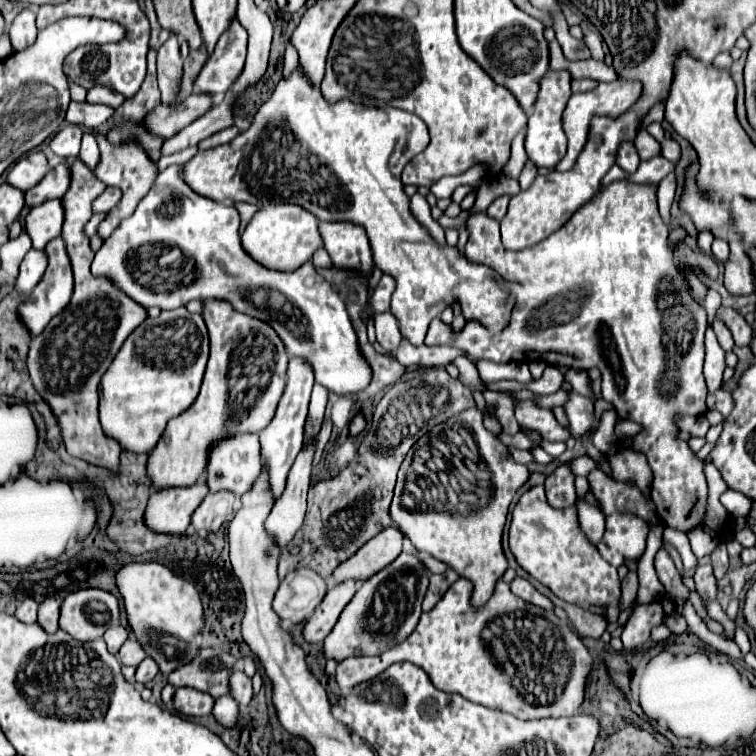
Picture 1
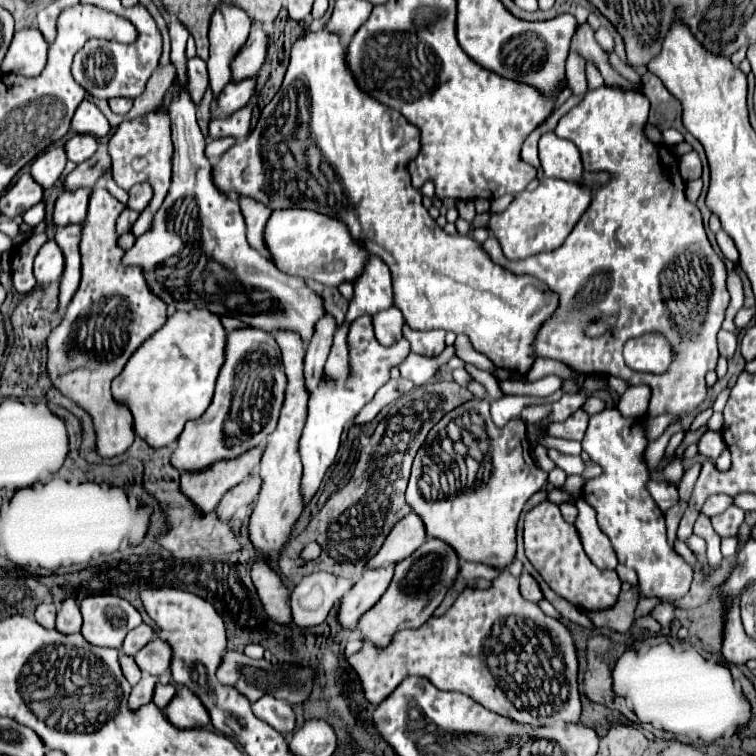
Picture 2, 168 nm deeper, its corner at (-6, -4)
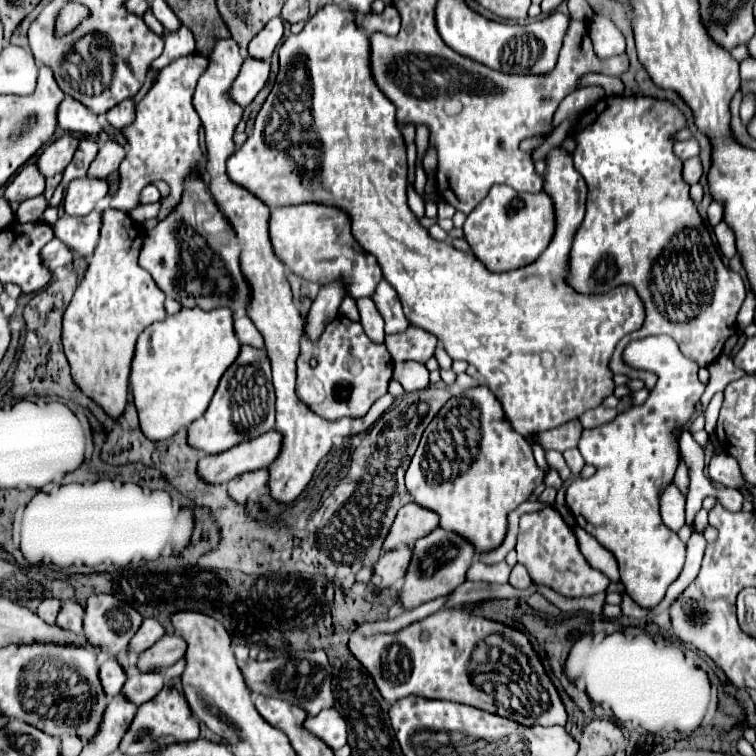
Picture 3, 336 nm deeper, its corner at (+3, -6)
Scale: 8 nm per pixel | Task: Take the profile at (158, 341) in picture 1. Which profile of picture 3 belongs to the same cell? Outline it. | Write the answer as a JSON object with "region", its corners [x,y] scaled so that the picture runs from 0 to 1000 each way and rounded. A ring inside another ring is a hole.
{"region":[[[243,406],[233,417],[201,427],[183,448],[172,493],[177,533],[190,575],[201,583],[214,583],[267,552],[291,499],[312,478],[315,467],[317,451],[312,448],[307,411],[302,411],[302,406],[280,411]]]}

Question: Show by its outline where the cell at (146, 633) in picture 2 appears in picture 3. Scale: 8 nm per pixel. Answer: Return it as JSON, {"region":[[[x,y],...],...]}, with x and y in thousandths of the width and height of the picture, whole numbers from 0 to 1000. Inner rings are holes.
{"region":[[[190,819],[188,829],[185,829],[183,837],[177,840],[177,845],[172,848],[172,856],[175,856],[180,864],[188,864],[188,861],[193,861],[196,856],[201,856],[217,837],[220,837],[220,832],[217,832],[206,819]]]}

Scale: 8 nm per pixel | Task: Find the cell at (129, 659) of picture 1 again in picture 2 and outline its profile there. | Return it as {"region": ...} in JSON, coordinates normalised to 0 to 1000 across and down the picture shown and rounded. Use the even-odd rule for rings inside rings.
{"region":[[[216,840],[202,843],[202,848],[197,848],[197,853],[192,853],[179,866],[179,877],[184,880],[184,885],[202,893],[213,893],[216,888],[221,888],[224,872],[226,872],[226,858]]]}

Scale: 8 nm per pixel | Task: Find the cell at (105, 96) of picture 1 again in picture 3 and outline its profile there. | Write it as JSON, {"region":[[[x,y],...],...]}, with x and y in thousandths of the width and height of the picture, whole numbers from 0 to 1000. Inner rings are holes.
{"region":[[[167,131],[164,136],[148,142],[148,144],[140,149],[143,163],[146,163],[148,168],[153,168],[153,171],[161,171],[164,165],[175,163],[177,155],[180,155],[180,139],[177,139],[175,131]]]}

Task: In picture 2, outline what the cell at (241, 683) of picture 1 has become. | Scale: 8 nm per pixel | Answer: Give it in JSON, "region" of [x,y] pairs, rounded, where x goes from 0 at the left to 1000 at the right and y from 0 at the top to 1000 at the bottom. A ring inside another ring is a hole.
{"region":[[[351,919],[343,927],[337,927],[335,943],[374,972],[385,972],[385,967],[390,962],[390,946],[388,946],[382,930],[369,927],[361,919]]]}

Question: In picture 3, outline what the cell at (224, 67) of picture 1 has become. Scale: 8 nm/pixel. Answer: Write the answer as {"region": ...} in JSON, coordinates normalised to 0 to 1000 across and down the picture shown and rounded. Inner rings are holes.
{"region":[[[370,22],[357,25],[354,33],[333,52],[333,57],[328,62],[328,73],[339,75],[339,78],[357,78],[373,52],[373,46],[376,46],[373,25]]]}

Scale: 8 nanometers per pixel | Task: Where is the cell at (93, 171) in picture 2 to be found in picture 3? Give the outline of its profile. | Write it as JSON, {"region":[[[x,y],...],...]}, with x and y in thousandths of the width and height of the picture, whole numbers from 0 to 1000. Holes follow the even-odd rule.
{"region":[[[143,184],[143,187],[132,194],[130,208],[122,213],[122,218],[119,218],[119,224],[116,224],[116,231],[119,231],[119,234],[132,234],[132,237],[135,237],[135,234],[143,234],[148,226],[153,226],[153,224],[159,221],[164,205],[167,205],[164,194],[161,194],[156,187]]]}

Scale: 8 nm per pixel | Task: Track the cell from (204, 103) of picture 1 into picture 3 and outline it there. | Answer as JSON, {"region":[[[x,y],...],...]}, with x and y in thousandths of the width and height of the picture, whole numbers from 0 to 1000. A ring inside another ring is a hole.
{"region":[[[328,75],[320,86],[317,99],[307,112],[307,123],[304,123],[307,131],[320,142],[325,142],[341,126],[341,120],[352,112],[354,99],[357,99],[357,81]]]}

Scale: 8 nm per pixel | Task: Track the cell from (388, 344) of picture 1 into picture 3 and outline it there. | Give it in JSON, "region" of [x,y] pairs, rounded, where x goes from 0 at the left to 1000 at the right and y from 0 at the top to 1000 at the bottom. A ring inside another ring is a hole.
{"region":[[[489,393],[474,396],[471,403],[476,411],[476,427],[479,427],[484,443],[497,454],[508,454],[508,422],[505,422],[503,411],[497,411],[497,403],[492,401],[492,396]]]}

